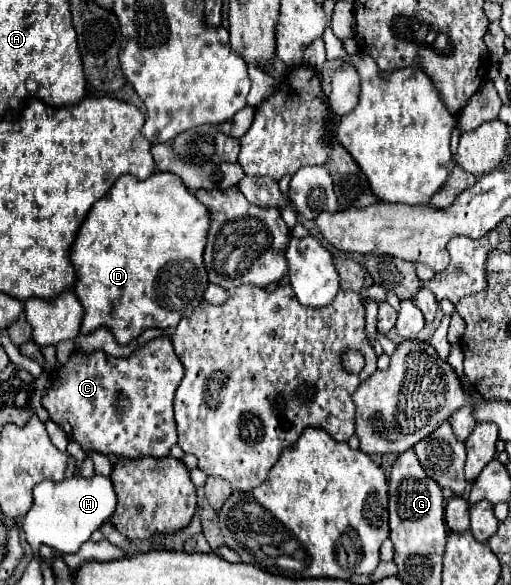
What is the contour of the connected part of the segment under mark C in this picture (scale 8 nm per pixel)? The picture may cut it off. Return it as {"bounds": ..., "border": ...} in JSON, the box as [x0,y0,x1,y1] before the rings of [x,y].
{"bounds":[42,336,184,458],"border":[[[160,336],[150,340],[146,346],[138,348],[128,358],[114,358],[106,352],[84,354],[76,350],[70,360],[54,374],[52,388],[46,392],[42,406],[48,410],[50,420],[54,420],[70,440],[78,442],[84,452],[102,452],[106,456],[140,458],[168,456],[170,448],[176,444],[176,422],[172,412],[174,392],[184,376],[184,366],[174,354],[170,336]]]}

